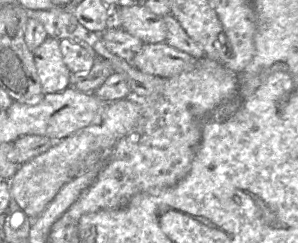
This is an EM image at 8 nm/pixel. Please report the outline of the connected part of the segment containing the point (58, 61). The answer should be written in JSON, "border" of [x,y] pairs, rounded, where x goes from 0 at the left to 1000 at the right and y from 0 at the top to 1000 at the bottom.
{"border":[[[158,156],[107,214],[144,383],[191,383],[235,350],[235,292],[215,259],[198,165]]]}

